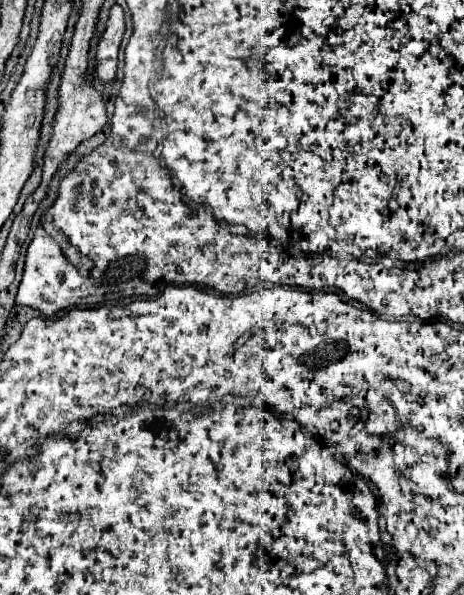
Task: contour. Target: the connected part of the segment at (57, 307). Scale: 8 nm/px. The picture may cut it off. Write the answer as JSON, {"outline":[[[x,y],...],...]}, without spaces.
{"outline":[[[46,226],[36,228],[34,238],[28,246],[24,276],[16,294],[18,306],[36,306],[36,310],[46,316],[56,316],[60,312],[66,312],[68,308],[78,308],[78,290],[82,290],[82,282],[86,282],[86,278],[82,278],[82,274],[74,270],[74,262],[68,260],[60,244],[62,242],[54,242],[54,238],[50,238]]]}

